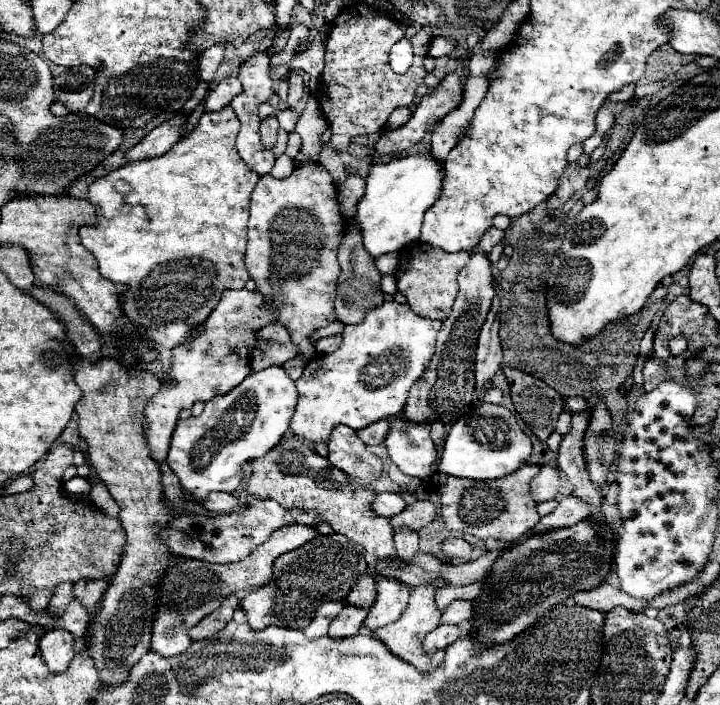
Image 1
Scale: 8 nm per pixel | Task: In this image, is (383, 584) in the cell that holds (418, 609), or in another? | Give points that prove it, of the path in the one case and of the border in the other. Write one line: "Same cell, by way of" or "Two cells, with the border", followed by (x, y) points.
Two cells, with the border (372, 633), (376, 632), (379, 628), (384, 628), (396, 622), (401, 617), (401, 614), (408, 606), (411, 588)

